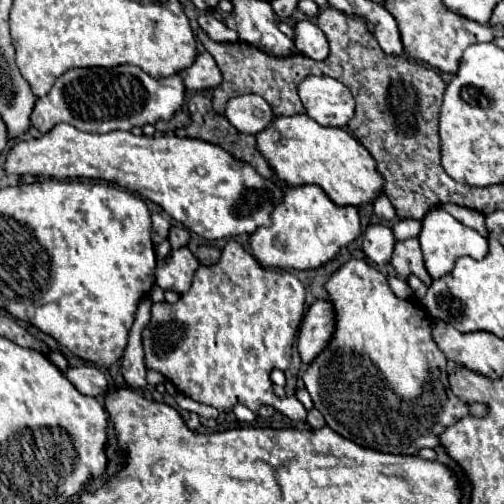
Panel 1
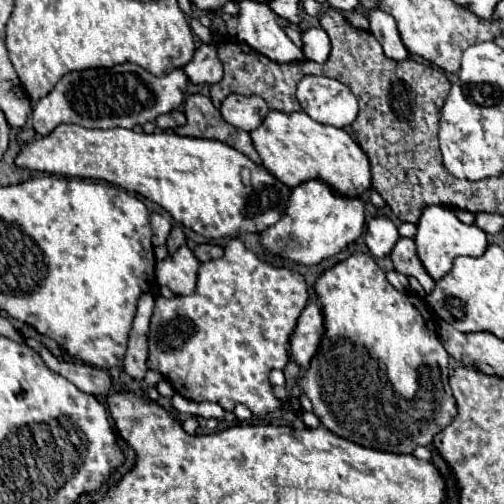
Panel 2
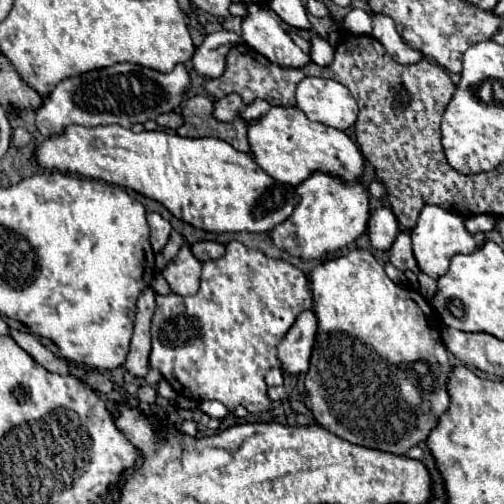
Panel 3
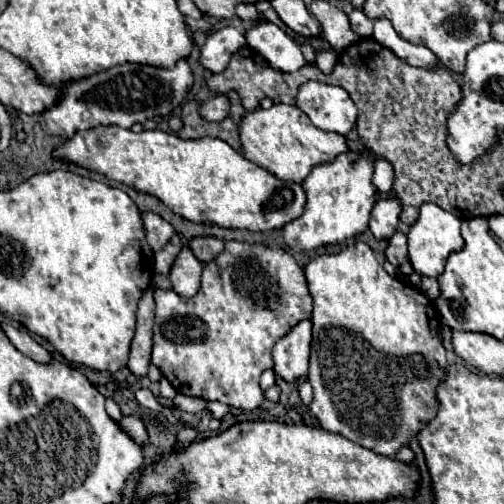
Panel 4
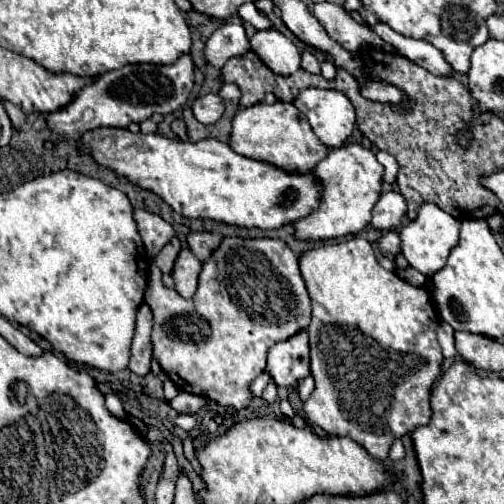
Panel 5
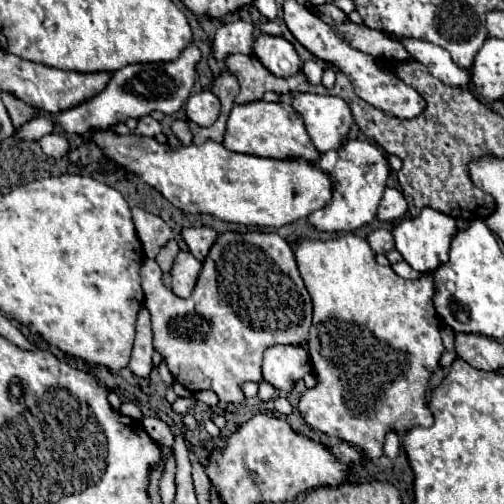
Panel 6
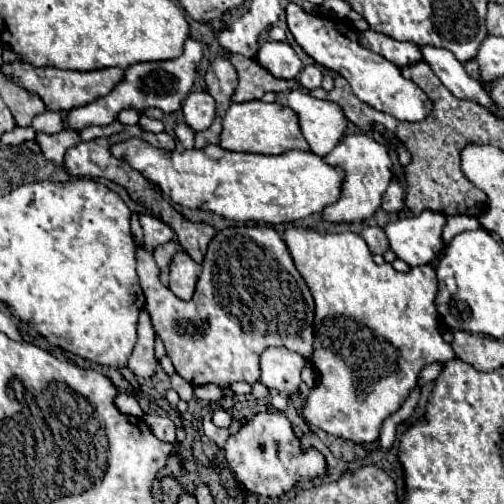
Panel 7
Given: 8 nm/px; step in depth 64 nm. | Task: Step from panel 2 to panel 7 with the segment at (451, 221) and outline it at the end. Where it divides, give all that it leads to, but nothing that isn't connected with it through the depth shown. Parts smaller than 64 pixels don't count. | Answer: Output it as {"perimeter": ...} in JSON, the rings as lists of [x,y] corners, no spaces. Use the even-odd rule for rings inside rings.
{"perimeter":[[[424,210],[420,216],[402,216],[396,222],[390,222],[384,230],[396,256],[408,266],[416,268],[432,264],[444,254],[444,224],[444,214]]]}

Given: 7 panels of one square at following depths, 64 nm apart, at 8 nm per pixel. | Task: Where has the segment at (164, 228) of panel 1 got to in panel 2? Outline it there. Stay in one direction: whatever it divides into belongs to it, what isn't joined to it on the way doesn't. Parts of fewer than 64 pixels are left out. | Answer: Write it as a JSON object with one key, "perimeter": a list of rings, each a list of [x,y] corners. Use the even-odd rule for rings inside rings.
{"perimeter":[[[152,214],[152,232],[154,232],[154,236],[152,236],[152,244],[154,246],[162,246],[162,244],[166,244],[166,238],[168,238],[168,234],[170,234],[170,222],[166,220],[166,218],[162,218],[160,214]]]}

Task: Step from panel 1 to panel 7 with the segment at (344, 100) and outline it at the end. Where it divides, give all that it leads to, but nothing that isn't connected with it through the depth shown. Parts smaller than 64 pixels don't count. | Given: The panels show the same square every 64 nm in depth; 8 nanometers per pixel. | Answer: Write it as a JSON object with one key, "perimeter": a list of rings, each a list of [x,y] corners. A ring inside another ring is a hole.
{"perimeter":[[[292,90],[288,106],[298,114],[302,134],[314,154],[326,156],[342,140],[348,118],[340,104],[314,98],[304,90]]]}

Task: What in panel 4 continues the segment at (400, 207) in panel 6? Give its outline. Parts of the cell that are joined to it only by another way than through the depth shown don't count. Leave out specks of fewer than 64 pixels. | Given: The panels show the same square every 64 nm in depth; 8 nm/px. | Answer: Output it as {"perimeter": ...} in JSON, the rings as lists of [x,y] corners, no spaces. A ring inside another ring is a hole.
{"perimeter":[[[384,198],[376,202],[372,208],[370,218],[370,232],[376,240],[388,240],[396,228],[398,228],[398,214],[400,214],[400,202],[396,198]]]}

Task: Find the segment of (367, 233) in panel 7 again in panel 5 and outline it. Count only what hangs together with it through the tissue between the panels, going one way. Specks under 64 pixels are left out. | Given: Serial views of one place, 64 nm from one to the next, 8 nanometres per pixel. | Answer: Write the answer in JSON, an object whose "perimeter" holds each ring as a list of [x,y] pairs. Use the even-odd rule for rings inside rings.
{"perimeter":[[[392,230],[392,232],[382,234],[382,238],[378,240],[378,246],[380,246],[380,250],[382,250],[384,256],[388,256],[390,260],[394,260],[400,254],[400,236],[398,236],[398,232]]]}

